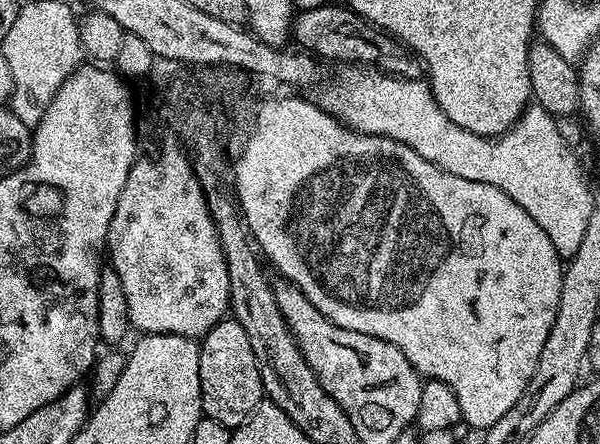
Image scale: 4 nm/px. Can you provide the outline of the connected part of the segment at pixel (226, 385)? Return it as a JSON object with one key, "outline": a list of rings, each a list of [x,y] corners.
{"outline":[[[222,320],[203,335],[199,345],[202,415],[230,428],[243,425],[263,400],[259,364],[255,360],[255,352],[251,352],[247,332],[243,332],[235,320]]]}

